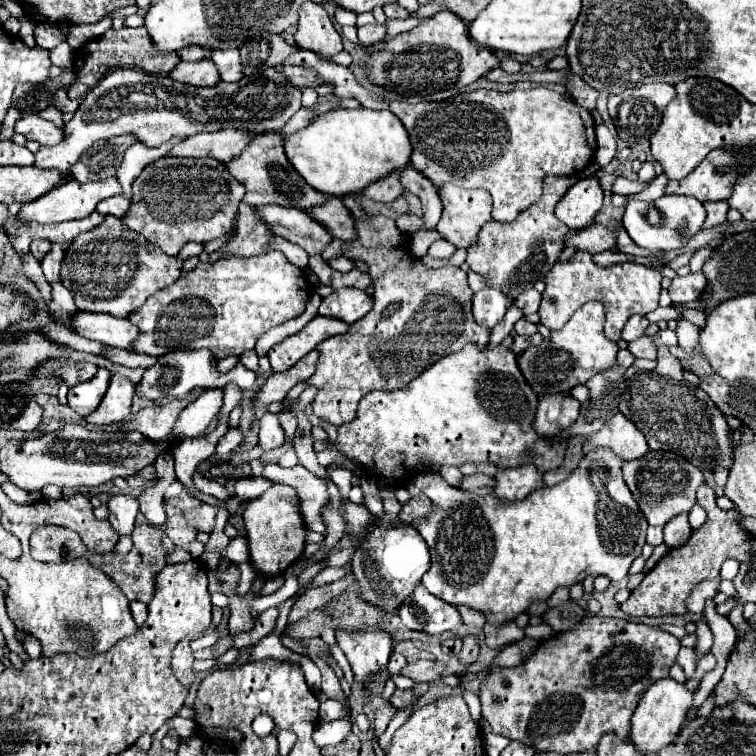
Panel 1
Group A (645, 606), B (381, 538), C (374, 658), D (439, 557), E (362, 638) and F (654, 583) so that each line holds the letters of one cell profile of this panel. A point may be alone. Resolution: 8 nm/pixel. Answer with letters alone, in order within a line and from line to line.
A F
B
C E
D

